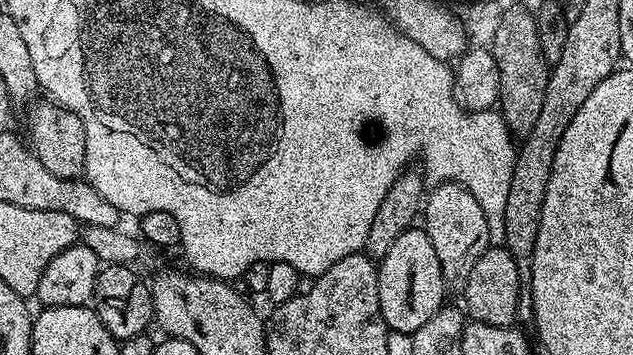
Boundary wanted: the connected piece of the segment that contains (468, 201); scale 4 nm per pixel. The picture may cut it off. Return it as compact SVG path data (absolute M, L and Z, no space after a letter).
M442 182L434 187L438 188L431 192L429 189L424 200L424 230L436 249L436 258L440 258L440 274L447 289L451 293L461 293L468 282L468 274L472 274L472 266L476 266L480 254L491 247L488 218L484 218L480 202L476 202L476 198L464 185Z

